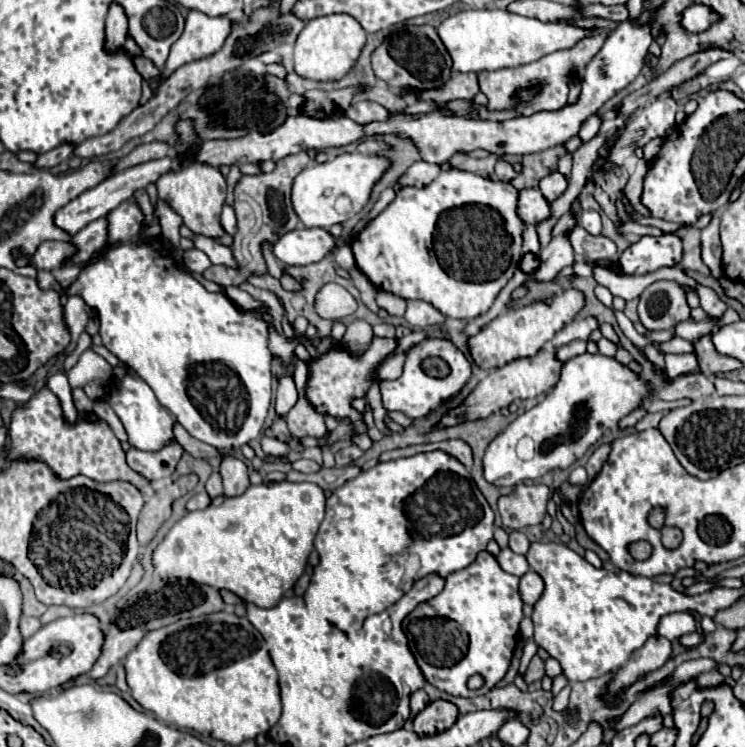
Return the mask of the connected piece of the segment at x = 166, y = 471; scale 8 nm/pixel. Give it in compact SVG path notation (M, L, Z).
M177 441L163 445L159 451L139 451L131 447L127 451L127 465L137 473L145 475L149 481L171 477L177 461L181 459L183 447Z

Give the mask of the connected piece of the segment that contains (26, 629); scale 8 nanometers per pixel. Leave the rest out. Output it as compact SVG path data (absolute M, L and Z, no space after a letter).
M21 617L21 633L23 637L31 637L41 627L41 621L37 617Z

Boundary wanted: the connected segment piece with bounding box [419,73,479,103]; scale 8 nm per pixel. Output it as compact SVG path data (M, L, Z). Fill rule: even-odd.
M453 73L451 81L447 85L443 85L443 89L433 89L431 93L419 93L419 97L437 101L437 103L445 103L445 101L453 101L453 99L471 101L477 91L479 91L477 73Z

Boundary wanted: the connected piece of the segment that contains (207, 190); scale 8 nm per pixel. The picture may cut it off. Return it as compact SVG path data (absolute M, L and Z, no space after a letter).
M183 163L183 169L165 173L155 185L159 199L169 203L169 207L183 219L183 225L187 225L195 235L211 237L227 247L231 245L231 235L227 235L219 223L221 207L225 203L225 177L219 173L219 169L203 163Z

